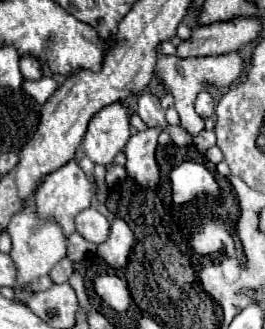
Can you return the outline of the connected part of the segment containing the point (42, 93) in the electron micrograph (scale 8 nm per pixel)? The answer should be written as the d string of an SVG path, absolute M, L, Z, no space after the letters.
M42 76L40 80L24 80L22 82L22 90L28 92L40 104L44 104L54 94L56 88L58 88L58 84L52 78L46 78L46 76Z

